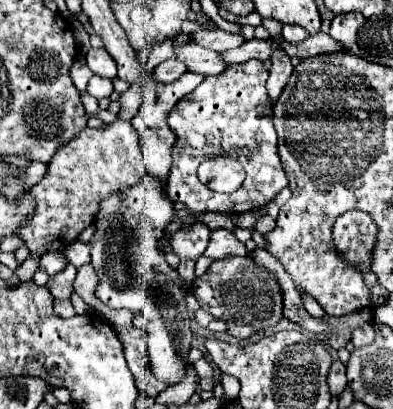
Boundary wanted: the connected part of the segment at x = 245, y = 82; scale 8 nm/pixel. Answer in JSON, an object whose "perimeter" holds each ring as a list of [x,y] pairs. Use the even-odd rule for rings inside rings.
{"perimeter":[[[249,60],[229,66],[219,76],[207,76],[205,82],[177,102],[167,118],[169,128],[177,134],[173,146],[173,166],[167,180],[169,200],[181,202],[187,212],[205,214],[241,214],[269,204],[277,192],[287,186],[287,176],[277,154],[277,132],[273,128],[271,102],[265,90],[269,72],[263,62]],[[229,156],[247,162],[247,178],[235,194],[219,194],[205,188],[197,178],[197,166],[207,158]]]}

